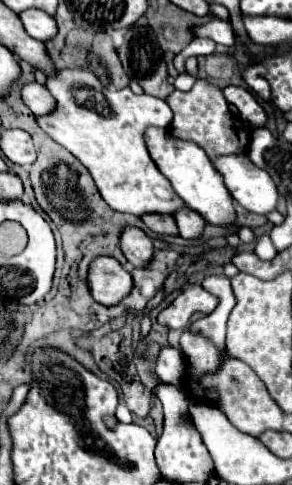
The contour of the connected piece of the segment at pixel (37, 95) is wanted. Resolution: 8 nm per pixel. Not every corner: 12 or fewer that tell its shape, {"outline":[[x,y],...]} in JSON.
{"outline":[[38,83],[22,87],[22,99],[36,117],[54,111],[56,101]]}

